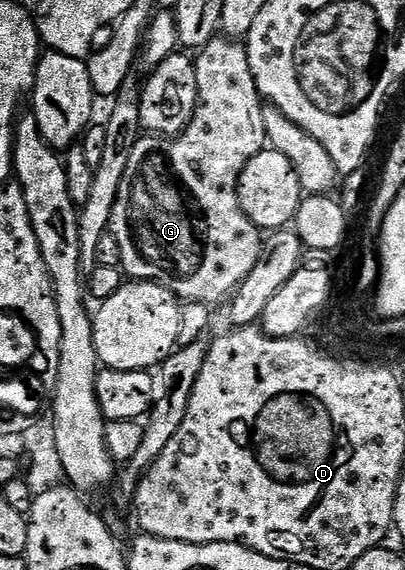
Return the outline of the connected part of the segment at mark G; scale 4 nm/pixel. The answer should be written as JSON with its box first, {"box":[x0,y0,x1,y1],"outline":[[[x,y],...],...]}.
{"box":[109,37,267,305],"outline":[[[218,37],[212,39],[203,48],[200,54],[196,56],[195,62],[197,64],[197,76],[199,77],[199,97],[197,98],[197,108],[193,114],[191,125],[187,125],[185,132],[176,137],[146,134],[138,141],[131,153],[131,161],[127,161],[127,173],[123,177],[123,185],[119,185],[119,197],[115,201],[115,209],[111,213],[109,226],[115,241],[119,241],[120,268],[130,280],[163,285],[167,289],[171,289],[171,293],[175,293],[178,299],[185,303],[201,302],[216,305],[215,303],[221,302],[224,304],[247,275],[251,273],[251,269],[255,269],[255,265],[261,260],[263,232],[247,217],[247,213],[243,213],[243,209],[239,205],[237,182],[247,165],[247,161],[251,161],[251,157],[255,157],[260,151],[266,150],[267,144],[265,130],[263,129],[263,100],[261,94],[257,91],[255,77],[251,73],[251,65],[244,46],[232,38]]]}

